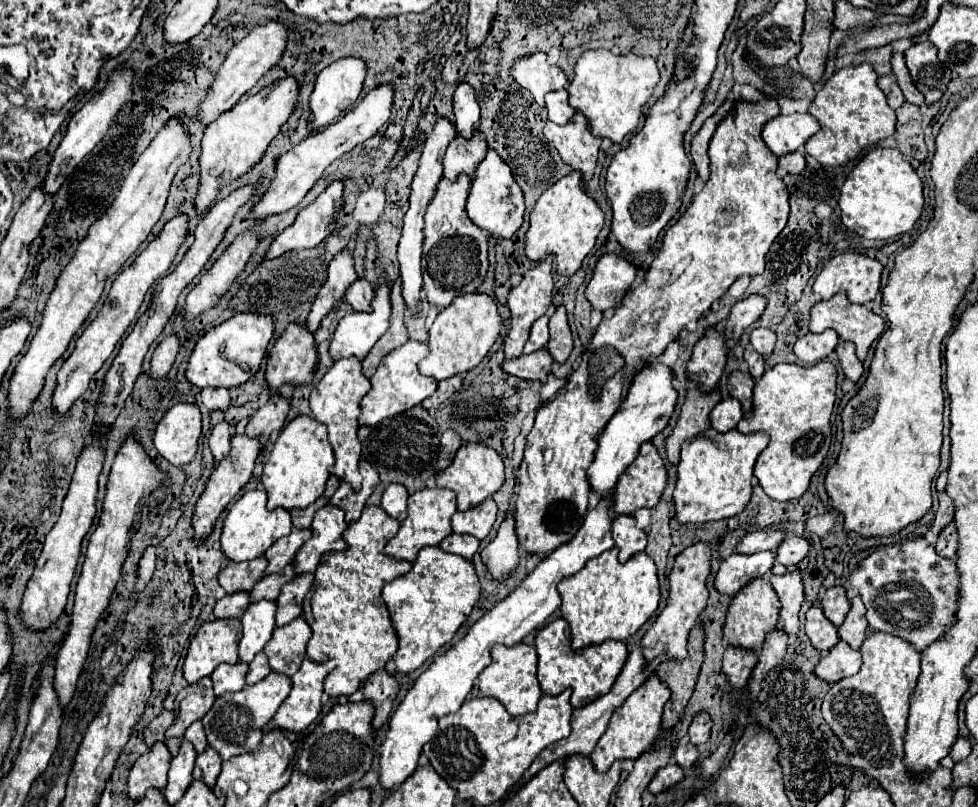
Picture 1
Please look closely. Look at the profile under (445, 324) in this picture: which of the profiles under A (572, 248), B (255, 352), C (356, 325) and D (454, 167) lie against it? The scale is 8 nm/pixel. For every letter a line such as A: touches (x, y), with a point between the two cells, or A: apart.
A: apart
B: apart
C: apart
D: apart

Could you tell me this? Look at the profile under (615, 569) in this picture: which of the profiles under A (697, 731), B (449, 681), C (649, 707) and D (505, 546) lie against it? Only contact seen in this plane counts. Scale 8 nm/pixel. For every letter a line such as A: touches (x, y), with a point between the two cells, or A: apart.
A: apart
B: touches (585, 564)
C: apart
D: apart

